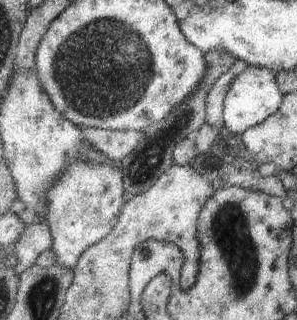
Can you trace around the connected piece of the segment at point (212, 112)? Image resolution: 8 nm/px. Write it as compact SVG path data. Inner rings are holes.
M236 60L236 63L232 66L232 69L228 73L222 74L220 79L213 85L211 92L207 99L207 123L211 127L219 129L218 135L221 129L225 127L225 121L223 120L223 111L225 108L225 99L228 90L231 88L232 80L237 78L242 72L247 70L250 66L248 63L242 60Z

